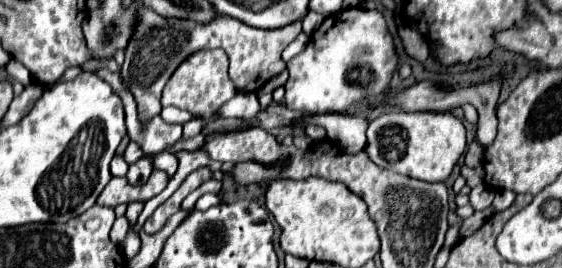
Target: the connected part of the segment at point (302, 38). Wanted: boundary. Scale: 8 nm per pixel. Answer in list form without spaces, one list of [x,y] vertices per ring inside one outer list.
[[[301,32],[301,34],[299,34],[299,36],[297,36],[297,38],[295,38],[287,48],[285,48],[283,58],[285,58],[285,60],[291,60],[295,54],[299,54],[299,52],[307,46],[307,42],[309,42],[309,36],[307,36],[305,32]]]

